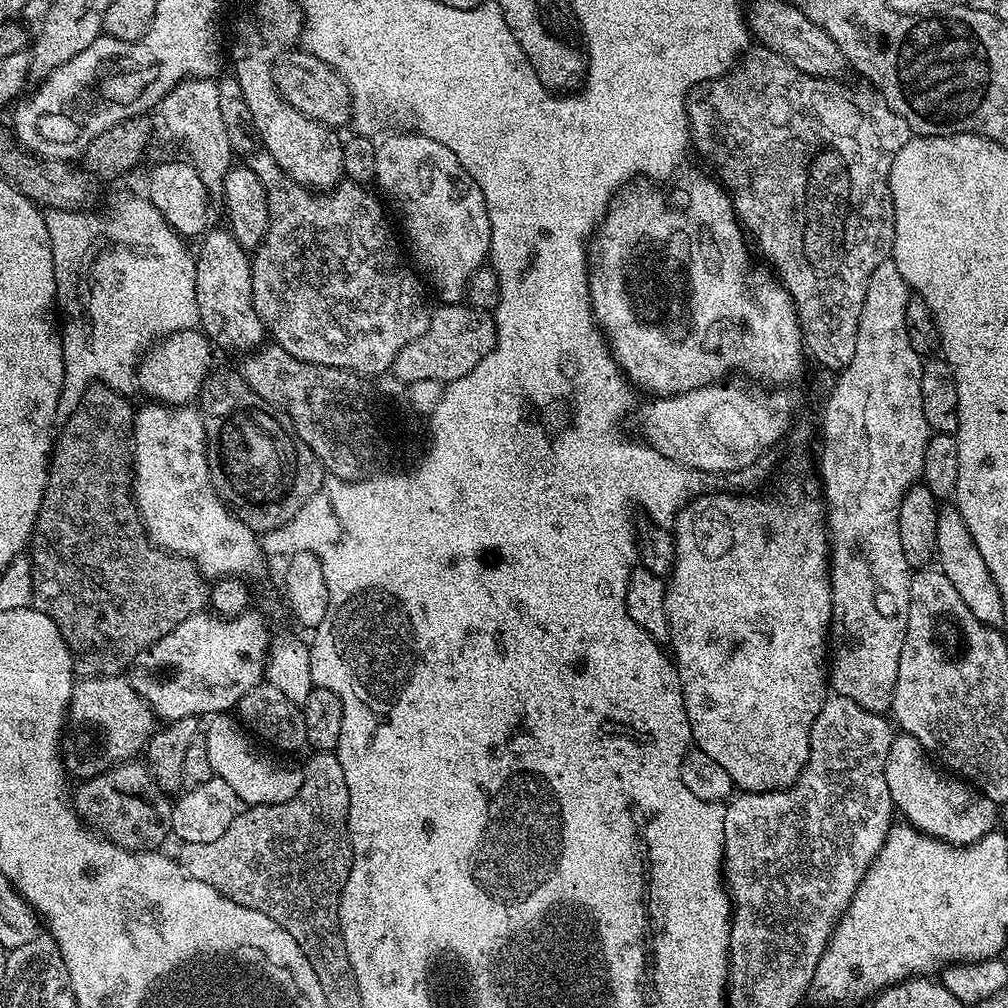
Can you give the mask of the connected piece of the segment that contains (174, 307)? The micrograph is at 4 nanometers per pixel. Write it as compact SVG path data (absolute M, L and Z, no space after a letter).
M120 196L105 212L53 208L44 212L54 254L56 302L62 317L64 377L58 398L58 413L67 418L80 405L84 392L99 382L121 394L131 393L138 380L140 361L161 338L199 321L196 297L196 257L185 241L167 224L152 205L140 196Z

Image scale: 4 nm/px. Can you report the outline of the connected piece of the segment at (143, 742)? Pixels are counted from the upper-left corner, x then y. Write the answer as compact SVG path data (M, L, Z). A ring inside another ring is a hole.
M123 675L118 676L90 676L80 678L73 683L72 697L68 703L68 715L66 727L60 741L60 755L64 762L65 773L77 781L89 780L91 776L97 776L110 769L118 767L137 759L136 756L148 747L148 740L158 727L157 717L147 700L136 691L131 683L124 681Z

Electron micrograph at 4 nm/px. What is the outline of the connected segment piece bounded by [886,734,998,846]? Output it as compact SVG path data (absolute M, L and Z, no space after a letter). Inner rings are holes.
M893 735L890 742L890 754L886 754L886 786L890 790L893 809L899 815L901 812L904 815L901 817L907 823L920 832L925 832L927 836L944 840L948 844L957 846L973 844L975 840L982 838L987 832L991 832L997 827L998 805L990 798L986 798L986 794L982 794L963 779L953 778L941 771L930 759L929 753L925 752L920 745L918 738L913 736Z

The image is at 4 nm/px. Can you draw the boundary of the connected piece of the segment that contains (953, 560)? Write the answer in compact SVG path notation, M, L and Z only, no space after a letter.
M946 506L939 511L935 544L939 571L950 579L950 584L962 597L966 606L970 608L970 612L982 623L995 628L999 627L999 623L1003 619L1005 620L1006 613L1002 610L1002 598L997 583L989 573L986 562L983 561L982 554L978 551L978 546L970 537L970 532L966 530L966 524L963 522L960 512L954 506Z

